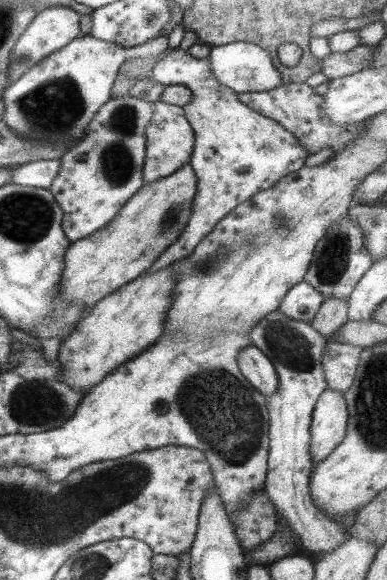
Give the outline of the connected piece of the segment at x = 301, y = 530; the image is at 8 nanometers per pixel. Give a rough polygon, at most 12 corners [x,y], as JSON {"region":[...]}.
{"region":[[280,310],[248,331],[275,367],[263,491],[302,554],[348,535],[310,499],[324,339]]}

